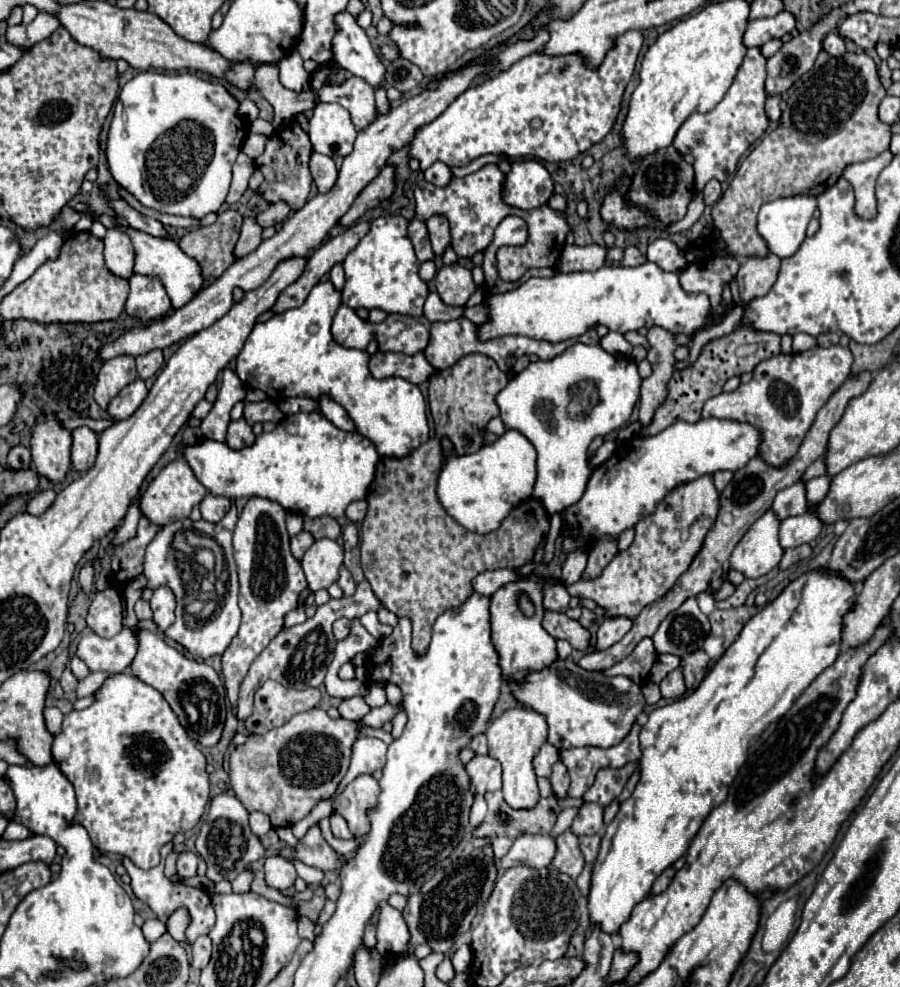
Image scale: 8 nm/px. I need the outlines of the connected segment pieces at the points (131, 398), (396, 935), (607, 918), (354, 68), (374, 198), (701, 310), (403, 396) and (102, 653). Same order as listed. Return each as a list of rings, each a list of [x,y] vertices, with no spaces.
[[[141,379],[129,383],[125,389],[119,391],[119,395],[115,395],[111,401],[109,401],[109,407],[107,407],[107,413],[121,421],[121,419],[127,419],[131,417],[137,407],[143,403],[143,399],[147,397],[147,387]]]
[[[389,903],[379,907],[379,925],[377,925],[377,951],[381,955],[403,955],[407,951],[409,931],[401,917],[401,911],[393,909]]]
[[[815,569],[791,581],[783,591],[801,593],[799,607],[795,609],[785,629],[765,649],[765,653],[757,657],[751,671],[739,673],[735,669],[735,645],[729,645],[725,655],[705,675],[695,693],[651,711],[649,721],[643,725],[639,737],[641,779],[631,797],[621,803],[621,809],[615,819],[607,825],[599,857],[593,865],[587,907],[589,921],[601,927],[601,931],[617,935],[621,923],[629,919],[633,907],[641,903],[641,899],[647,899],[651,895],[655,879],[687,853],[693,837],[701,829],[701,823],[717,805],[725,801],[737,771],[747,759],[747,749],[751,741],[761,737],[773,721],[779,721],[789,711],[789,707],[793,707],[793,703],[803,695],[805,687],[809,687],[809,683],[813,683],[813,679],[817,679],[821,671],[835,663],[841,651],[841,615],[847,615],[849,607],[853,607],[855,585],[845,583],[845,579],[837,579],[837,575],[829,575],[829,571],[825,569]]]
[[[339,13],[335,17],[337,35],[333,39],[333,61],[365,79],[371,87],[385,87],[385,65],[377,51],[373,49],[365,29],[357,25],[353,15]]]
[[[387,165],[381,169],[381,173],[359,193],[359,197],[355,199],[355,203],[351,205],[351,209],[341,217],[339,225],[349,227],[353,223],[357,223],[369,209],[381,205],[383,201],[387,201],[393,191],[397,187],[397,179],[395,179],[395,165]]]
[[[643,263],[637,267],[605,265],[597,271],[555,273],[549,279],[531,277],[515,291],[491,295],[485,299],[489,305],[489,321],[479,325],[481,339],[493,339],[501,335],[527,335],[531,339],[565,341],[581,337],[585,331],[597,325],[609,327],[609,331],[637,331],[653,325],[663,327],[675,335],[695,337],[699,331],[719,325],[723,317],[713,315],[713,307],[705,293],[689,295],[681,283],[679,273],[661,271],[655,263]]]
[[[321,281],[317,283],[307,301],[297,307],[289,309],[285,313],[273,315],[265,323],[257,323],[253,327],[253,333],[245,341],[243,351],[237,355],[237,377],[253,389],[261,389],[269,395],[271,401],[283,401],[289,397],[311,397],[317,399],[319,395],[327,393],[337,403],[345,407],[349,417],[355,423],[357,433],[371,439],[379,451],[381,457],[405,457],[413,449],[417,449],[423,441],[429,439],[429,425],[425,415],[425,399],[417,385],[405,381],[405,379],[373,379],[369,373],[369,353],[359,349],[345,349],[337,345],[331,337],[331,321],[341,303],[339,289],[333,287],[333,283]]]
[[[143,619],[135,629],[125,627],[113,639],[103,639],[89,631],[77,645],[77,657],[83,659],[91,671],[123,673],[129,669],[129,663],[133,663],[133,655],[137,653],[137,631],[157,631],[157,623],[153,623],[153,619]]]

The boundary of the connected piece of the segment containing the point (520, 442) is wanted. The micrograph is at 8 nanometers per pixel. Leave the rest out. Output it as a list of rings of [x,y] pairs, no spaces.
[[[505,431],[495,443],[483,445],[477,453],[465,457],[453,455],[451,443],[447,439],[443,439],[443,449],[447,463],[437,481],[437,495],[445,511],[469,531],[495,531],[507,513],[533,493],[537,479],[537,451],[519,431]]]

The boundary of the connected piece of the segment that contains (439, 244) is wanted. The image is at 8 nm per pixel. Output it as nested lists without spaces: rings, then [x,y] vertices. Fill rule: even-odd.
[[[433,215],[431,219],[427,219],[427,229],[429,229],[429,237],[431,237],[435,255],[441,255],[445,251],[445,247],[451,243],[449,221],[443,215]]]

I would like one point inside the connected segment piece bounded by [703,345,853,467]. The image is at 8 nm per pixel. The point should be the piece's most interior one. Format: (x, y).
(803, 382)

